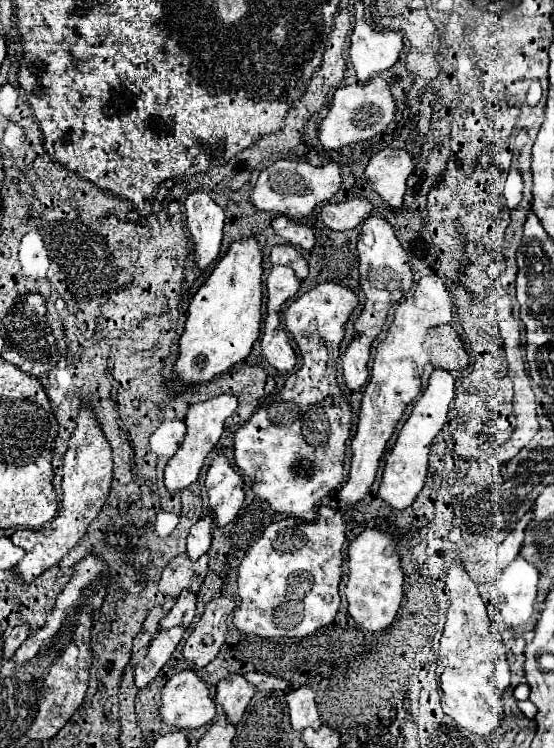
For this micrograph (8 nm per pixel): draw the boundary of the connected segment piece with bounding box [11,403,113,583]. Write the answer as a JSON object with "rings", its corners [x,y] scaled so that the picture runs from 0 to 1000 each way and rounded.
{"rings":[[[146,539],[139,571],[125,587],[125,600],[114,614],[114,675],[103,683],[96,699],[74,707],[38,707],[20,715],[20,723],[31,731],[45,734],[45,745],[31,753],[34,774],[56,779],[88,758],[103,755],[114,742],[128,737],[128,731],[153,715],[161,699],[179,689],[182,678],[197,664],[204,643],[204,614],[200,614],[200,595],[190,587],[179,560],[171,557],[168,547],[157,539]]]}

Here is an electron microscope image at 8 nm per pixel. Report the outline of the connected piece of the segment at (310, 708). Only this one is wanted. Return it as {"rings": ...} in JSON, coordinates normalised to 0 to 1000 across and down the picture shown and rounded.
{"rings":[[[551,916],[532,924],[522,924],[518,943],[525,956],[525,969],[532,977],[547,977],[551,972],[565,972],[565,975],[579,972],[579,956],[569,940],[569,924],[561,918]]]}

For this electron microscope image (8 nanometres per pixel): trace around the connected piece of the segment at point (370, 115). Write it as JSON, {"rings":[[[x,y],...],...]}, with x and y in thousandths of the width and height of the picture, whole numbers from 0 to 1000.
{"rings":[[[677,103],[655,114],[626,114],[605,122],[594,154],[576,164],[576,189],[590,202],[612,199],[644,189],[662,189],[684,178],[691,178],[702,164],[713,159],[717,143],[713,130],[702,119],[702,111],[688,103]]]}

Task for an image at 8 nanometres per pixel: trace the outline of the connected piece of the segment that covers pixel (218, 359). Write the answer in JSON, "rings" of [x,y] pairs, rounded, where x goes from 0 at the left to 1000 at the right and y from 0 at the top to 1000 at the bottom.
{"rings":[[[446,317],[421,322],[381,370],[345,400],[334,445],[323,459],[323,477],[316,483],[316,501],[323,509],[381,509],[388,501],[399,501],[453,472],[471,440],[471,370],[475,338],[464,320]]]}

